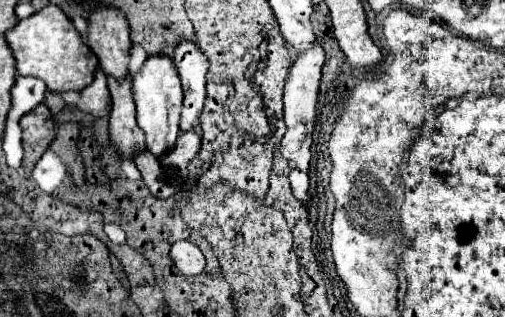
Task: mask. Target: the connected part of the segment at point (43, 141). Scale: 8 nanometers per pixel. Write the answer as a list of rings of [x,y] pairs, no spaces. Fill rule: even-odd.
[[[40,103],[20,119],[20,127],[22,127],[22,147],[24,147],[22,167],[24,173],[30,175],[38,159],[54,139],[54,119],[50,109]]]

